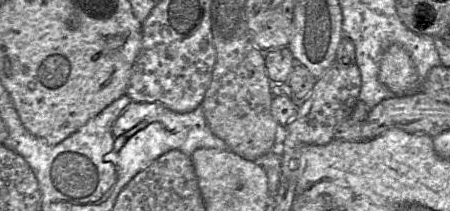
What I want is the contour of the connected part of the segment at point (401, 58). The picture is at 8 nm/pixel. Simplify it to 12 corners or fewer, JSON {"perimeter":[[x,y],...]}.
{"perimeter":[[399,44],[383,53],[378,78],[394,96],[420,91],[413,60]]}

